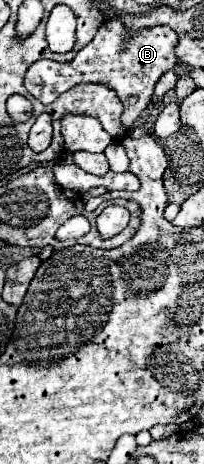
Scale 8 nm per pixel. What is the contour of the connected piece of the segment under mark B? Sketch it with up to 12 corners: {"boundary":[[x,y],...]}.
{"boundary":[[107,19],[73,61],[41,59],[25,87],[47,105],[77,83],[105,83],[129,129],[177,61],[163,25],[127,35]]}

